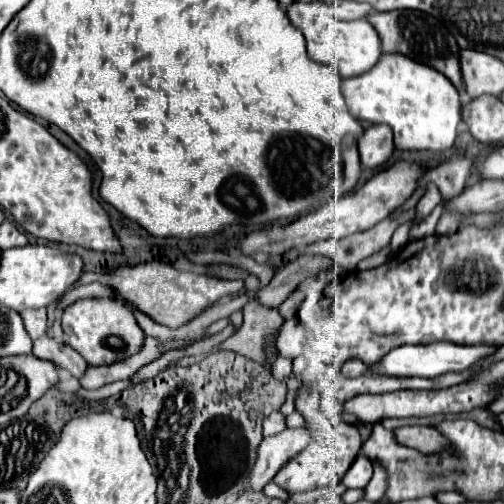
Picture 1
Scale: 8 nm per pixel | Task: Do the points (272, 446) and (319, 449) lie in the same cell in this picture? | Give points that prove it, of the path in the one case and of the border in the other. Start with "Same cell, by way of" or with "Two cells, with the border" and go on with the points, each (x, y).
Two cells, with the border (273, 481), (274, 476), (282, 469), (282, 466), (285, 466), (286, 462), (289, 462), (296, 454), (305, 450), (316, 437), (316, 432), (307, 424)

